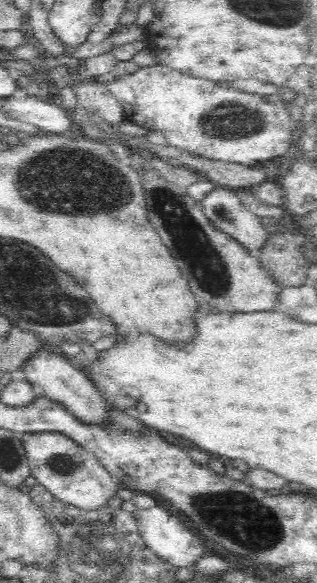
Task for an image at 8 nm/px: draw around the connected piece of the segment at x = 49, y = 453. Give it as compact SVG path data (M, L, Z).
M26 432L22 433L22 444L28 459L31 476L36 478L38 485L46 488L52 496L66 505L80 510L100 510L108 505L110 498L116 496L116 492L122 487L117 482L117 478L110 475L92 453L84 450L63 434L58 432Z

